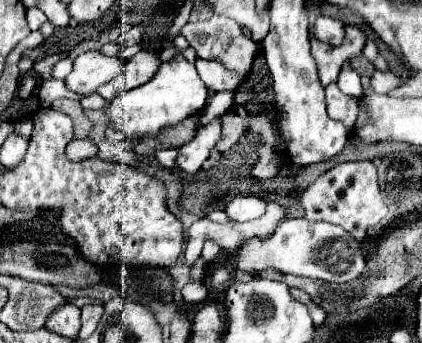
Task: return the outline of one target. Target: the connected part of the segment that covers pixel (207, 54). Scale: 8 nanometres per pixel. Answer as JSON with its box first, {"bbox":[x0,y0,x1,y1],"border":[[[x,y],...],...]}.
{"bbox":[181,16,259,76],"border":[[[213,16],[208,21],[187,22],[181,28],[181,34],[189,42],[191,48],[195,48],[199,58],[205,60],[219,60],[223,62],[227,68],[239,72],[241,76],[247,76],[253,64],[253,58],[259,50],[259,44],[253,40],[247,40],[241,32],[241,26],[233,20],[229,20],[223,16]]]}

